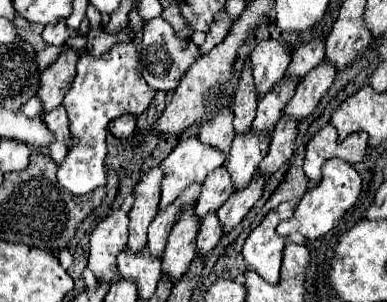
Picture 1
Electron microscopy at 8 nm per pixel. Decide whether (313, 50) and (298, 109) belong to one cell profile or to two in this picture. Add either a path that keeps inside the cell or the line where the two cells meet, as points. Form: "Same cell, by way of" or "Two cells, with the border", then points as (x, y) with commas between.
Two cells, with the border (299, 80), (302, 80), (302, 77), (305, 77), (312, 69), (315, 69), (319, 64), (322, 64), (322, 61), (324, 61), (325, 58)

